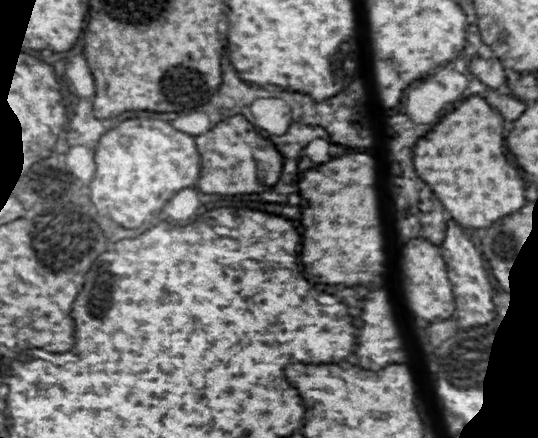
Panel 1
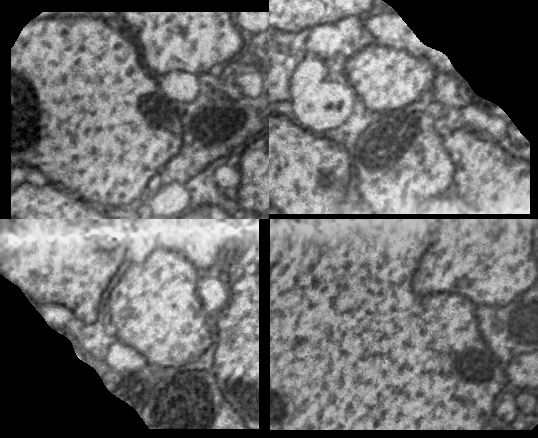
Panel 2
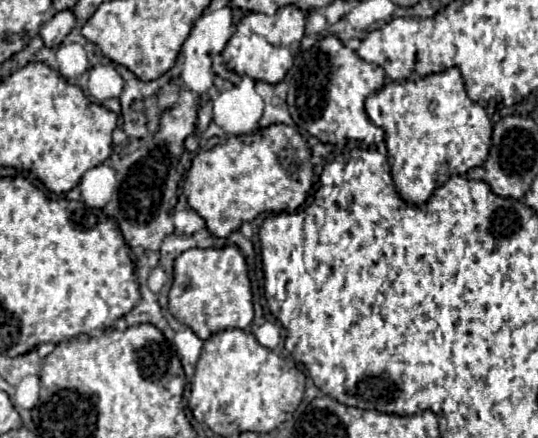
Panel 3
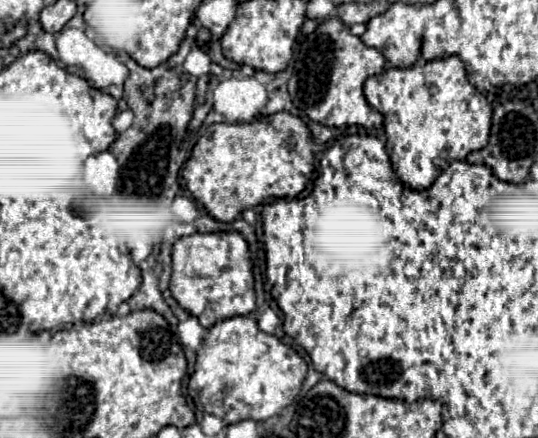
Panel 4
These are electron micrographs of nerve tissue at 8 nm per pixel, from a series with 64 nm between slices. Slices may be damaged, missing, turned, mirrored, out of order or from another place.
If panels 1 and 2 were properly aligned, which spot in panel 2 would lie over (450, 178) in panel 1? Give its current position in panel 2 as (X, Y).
(312, 5)

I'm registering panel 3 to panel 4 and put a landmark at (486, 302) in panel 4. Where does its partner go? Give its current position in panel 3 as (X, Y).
(486, 315)

